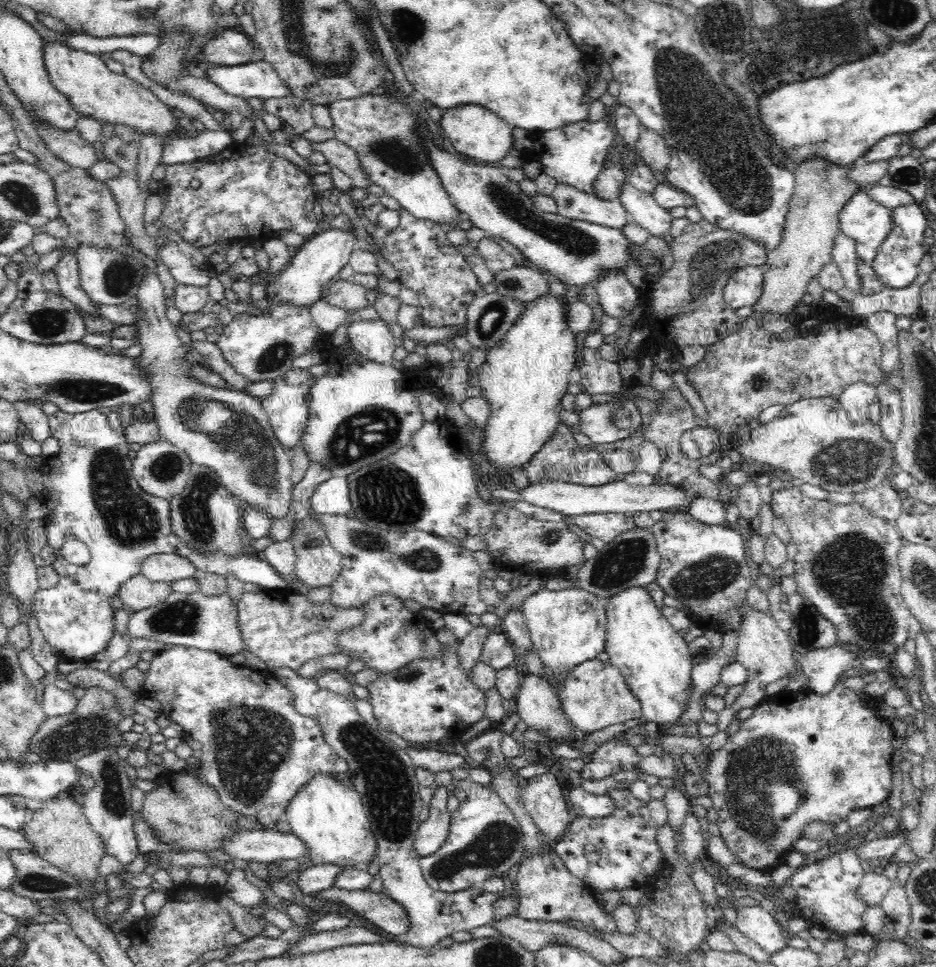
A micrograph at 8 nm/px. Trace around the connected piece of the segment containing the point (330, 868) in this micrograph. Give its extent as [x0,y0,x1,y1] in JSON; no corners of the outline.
[293,864,346,895]

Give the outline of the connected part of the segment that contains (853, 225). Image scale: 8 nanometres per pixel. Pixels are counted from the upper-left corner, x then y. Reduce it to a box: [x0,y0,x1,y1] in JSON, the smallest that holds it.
[839,189,892,262]

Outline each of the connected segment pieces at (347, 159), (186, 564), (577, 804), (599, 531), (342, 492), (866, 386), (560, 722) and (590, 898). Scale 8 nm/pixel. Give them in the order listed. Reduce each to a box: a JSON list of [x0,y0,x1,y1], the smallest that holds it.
[[310,138,370,188],[141,554,199,582],[569,787,615,818],[572,513,636,543],[311,476,350,515],[838,383,877,423],[515,673,575,745],[512,853,616,932]]

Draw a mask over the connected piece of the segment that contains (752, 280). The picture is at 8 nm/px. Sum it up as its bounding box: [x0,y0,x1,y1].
[724,266,764,308]

